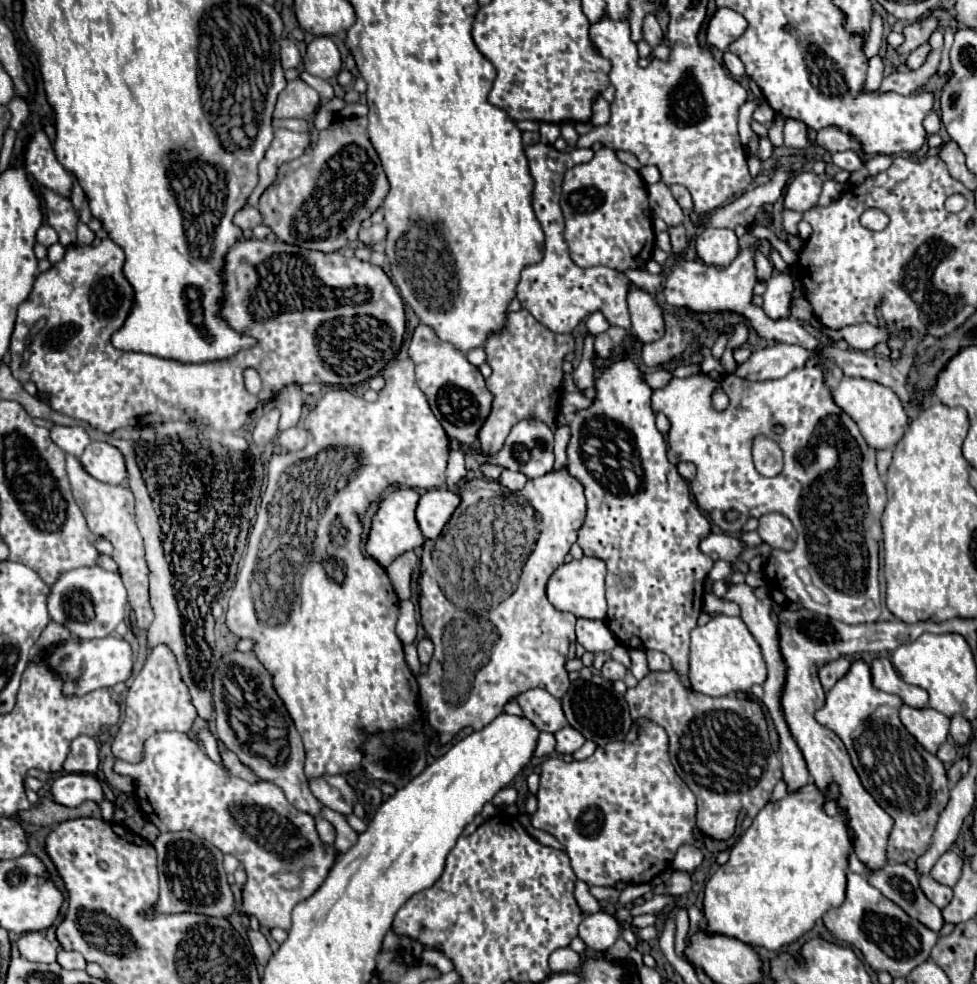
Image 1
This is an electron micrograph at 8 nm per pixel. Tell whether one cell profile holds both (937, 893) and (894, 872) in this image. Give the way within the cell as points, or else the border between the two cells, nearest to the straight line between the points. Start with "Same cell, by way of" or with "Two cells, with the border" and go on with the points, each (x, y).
Two cells, with the border (919, 874), (919, 884), (922, 888), (922, 891), (924, 892), (924, 895), (934, 905), (936, 905), (936, 907), (939, 907), (941, 910)

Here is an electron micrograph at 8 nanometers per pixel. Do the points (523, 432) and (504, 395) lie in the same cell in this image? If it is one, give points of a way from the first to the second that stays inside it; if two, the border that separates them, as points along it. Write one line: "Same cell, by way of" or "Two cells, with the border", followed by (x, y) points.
Two cells, with the border (477, 448), (484, 455), (496, 456), (502, 450), (512, 427), (524, 419), (540, 419), (540, 421), (544, 421), (544, 423), (547, 423), (555, 430)

